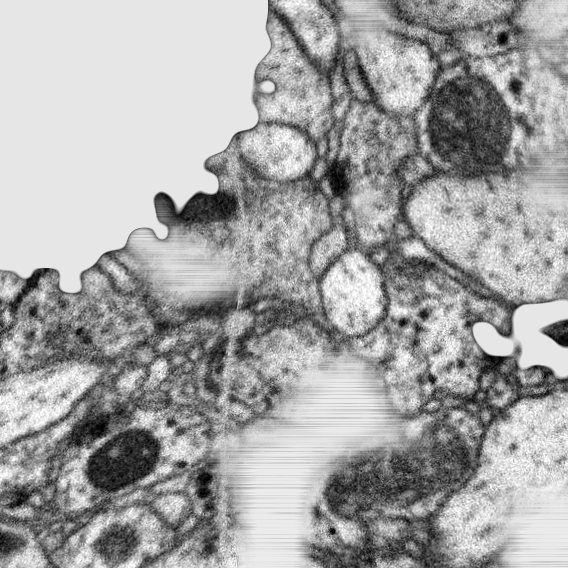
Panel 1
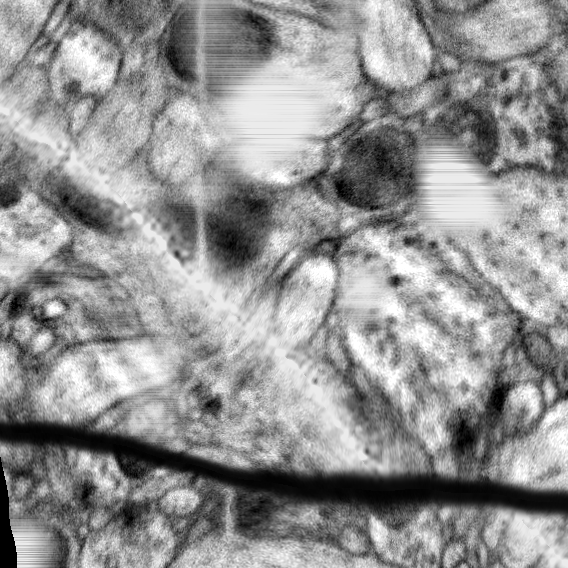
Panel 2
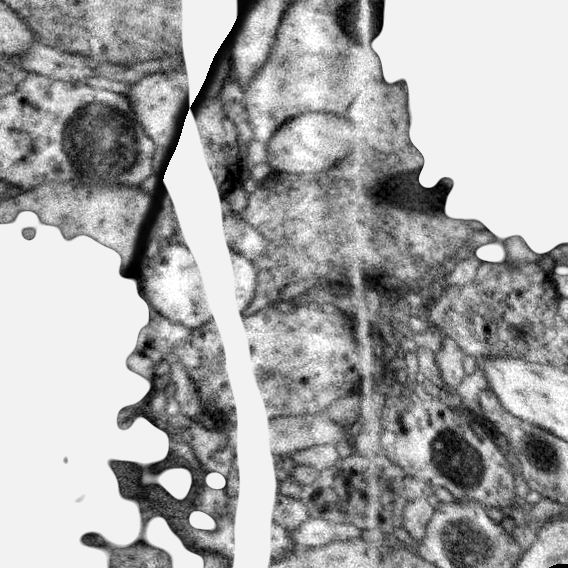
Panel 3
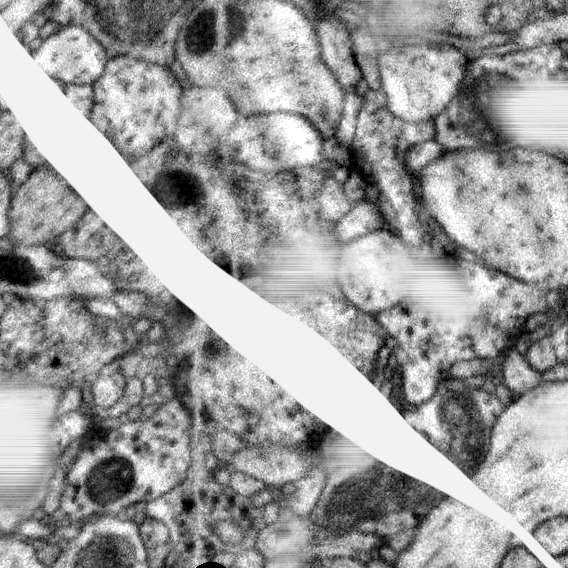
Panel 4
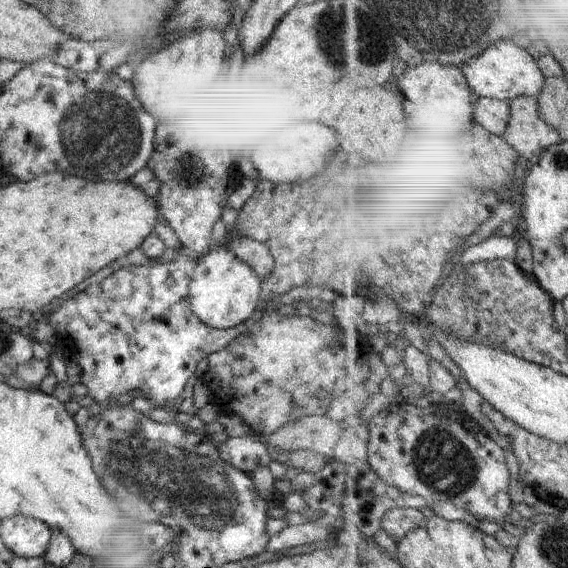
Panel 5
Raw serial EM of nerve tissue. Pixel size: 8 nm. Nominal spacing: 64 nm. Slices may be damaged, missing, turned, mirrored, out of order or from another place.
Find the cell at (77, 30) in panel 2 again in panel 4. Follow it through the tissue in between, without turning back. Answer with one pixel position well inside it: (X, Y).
(73, 57)

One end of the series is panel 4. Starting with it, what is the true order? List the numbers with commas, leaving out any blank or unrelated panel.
4, 3, 1, 5, 2

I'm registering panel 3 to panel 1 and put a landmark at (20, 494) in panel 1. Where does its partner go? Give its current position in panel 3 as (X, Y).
(554, 488)

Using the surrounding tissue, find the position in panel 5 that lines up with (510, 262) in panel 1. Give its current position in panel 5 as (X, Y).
(62, 257)

